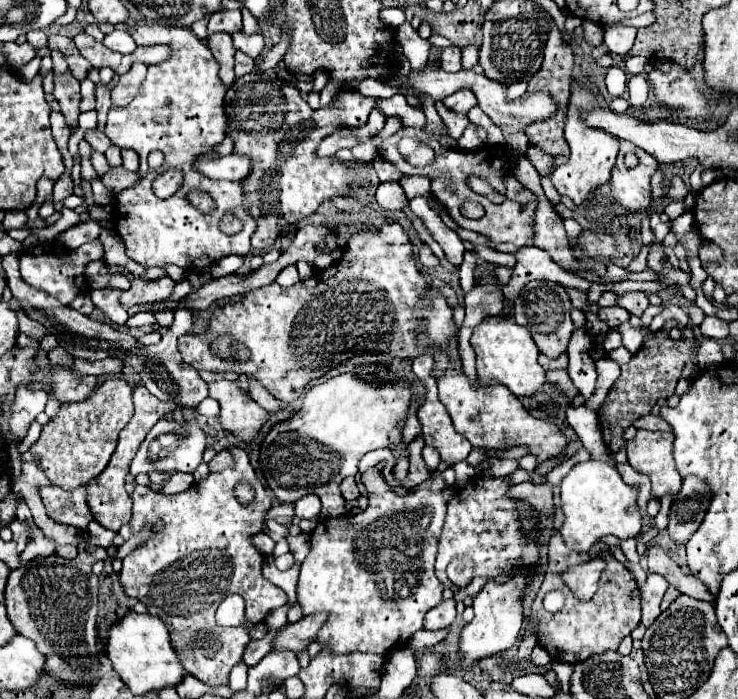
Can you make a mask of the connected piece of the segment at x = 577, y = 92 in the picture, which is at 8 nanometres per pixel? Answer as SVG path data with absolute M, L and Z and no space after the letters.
M588 79L590 85L582 85L582 83L574 83L574 91L570 97L570 105L568 105L568 117L566 117L566 141L570 145L570 157L564 165L558 165L554 169L554 173L550 175L550 181L554 183L554 187L558 189L560 195L566 195L574 201L574 205L580 205L594 189L598 189L600 185L608 183L610 179L610 171L614 167L616 155L618 155L618 139L610 137L608 133L602 133L600 129L590 129L584 125L584 121L578 117L578 111L582 107L598 107L598 99L596 99L596 91L594 91L594 79Z

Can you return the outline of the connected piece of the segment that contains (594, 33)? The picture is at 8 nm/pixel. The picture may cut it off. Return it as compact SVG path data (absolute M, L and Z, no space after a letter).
M584 20L584 34L583 39L593 47L599 46L603 43L604 33L600 26L592 21Z

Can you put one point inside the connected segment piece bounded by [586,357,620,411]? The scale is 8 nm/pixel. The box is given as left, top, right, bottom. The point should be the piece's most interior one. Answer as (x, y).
(607, 370)

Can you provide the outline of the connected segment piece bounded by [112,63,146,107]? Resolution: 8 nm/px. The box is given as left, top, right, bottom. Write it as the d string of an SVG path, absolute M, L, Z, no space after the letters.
M134 63L130 73L126 77L120 77L118 85L112 89L112 105L114 107L128 105L138 95L144 77L146 77L146 65L144 63Z

